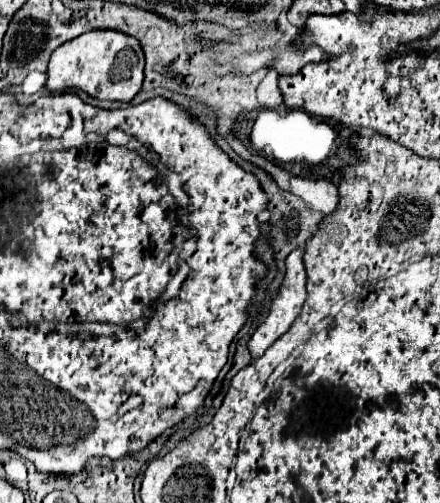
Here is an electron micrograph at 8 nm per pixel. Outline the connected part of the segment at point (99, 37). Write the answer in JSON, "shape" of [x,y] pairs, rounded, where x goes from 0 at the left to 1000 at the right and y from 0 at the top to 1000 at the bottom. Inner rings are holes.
{"shape":[[[264,58],[200,62],[164,82],[150,82],[118,105],[105,141],[109,145],[105,173],[114,181],[145,181],[155,173],[177,173],[223,197],[295,201],[323,177],[327,129],[332,113],[309,74]]]}

